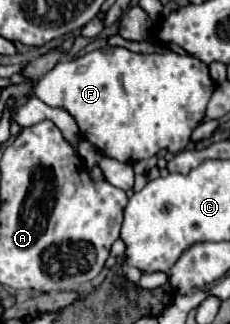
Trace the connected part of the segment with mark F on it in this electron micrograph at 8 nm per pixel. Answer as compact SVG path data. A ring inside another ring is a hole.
M106 47L68 63L60 61L36 81L34 93L50 107L64 107L76 119L82 137L94 143L102 155L122 163L136 163L150 159L162 149L178 153L188 147L190 135L204 117L206 103L214 93L214 81L208 75L208 67L188 55L176 55L172 51L164 55L140 55L124 47Z

